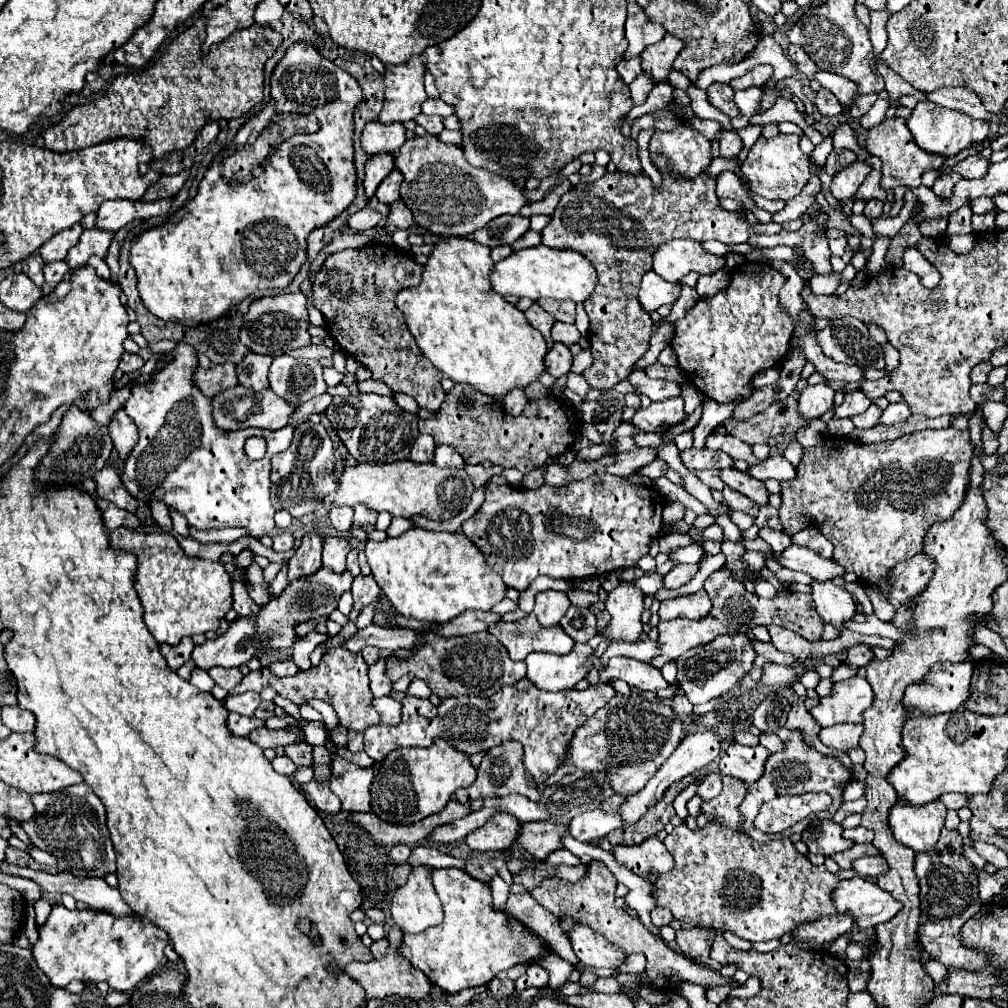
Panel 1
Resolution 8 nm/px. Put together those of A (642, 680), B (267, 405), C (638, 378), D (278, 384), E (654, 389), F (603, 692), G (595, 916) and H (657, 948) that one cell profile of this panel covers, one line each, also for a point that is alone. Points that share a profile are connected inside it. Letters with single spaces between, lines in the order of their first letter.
A
B
C E
D
F
G H

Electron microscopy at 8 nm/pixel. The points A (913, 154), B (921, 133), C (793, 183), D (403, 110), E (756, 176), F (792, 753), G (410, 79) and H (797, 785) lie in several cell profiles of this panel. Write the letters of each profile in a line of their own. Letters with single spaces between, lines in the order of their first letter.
A
B
C E
D G
F H

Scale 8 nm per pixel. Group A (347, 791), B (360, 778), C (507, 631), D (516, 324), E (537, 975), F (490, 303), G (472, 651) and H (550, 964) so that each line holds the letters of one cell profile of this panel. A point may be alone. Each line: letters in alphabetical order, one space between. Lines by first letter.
A B
C
D F
E
G
H

